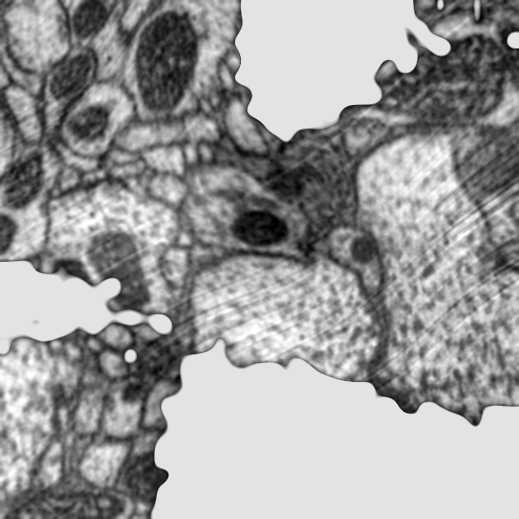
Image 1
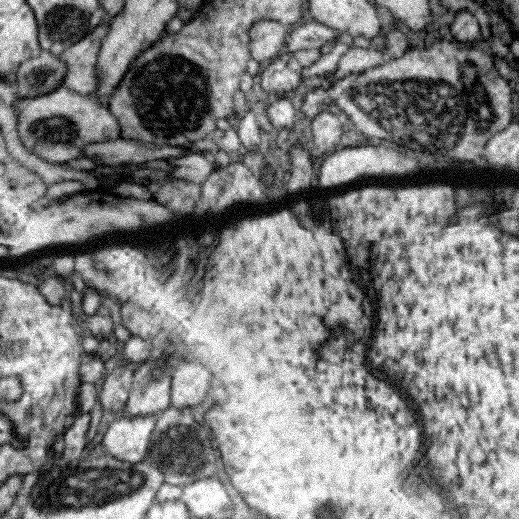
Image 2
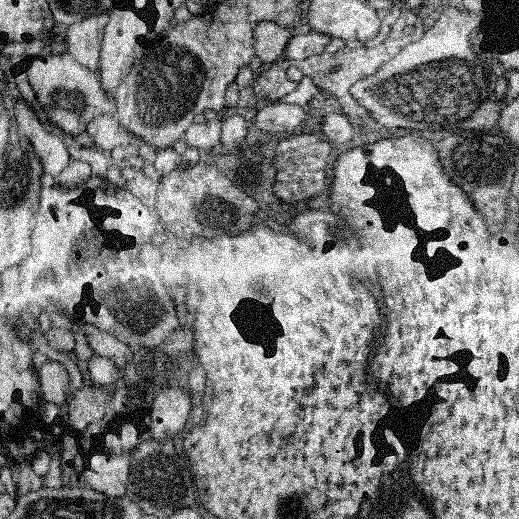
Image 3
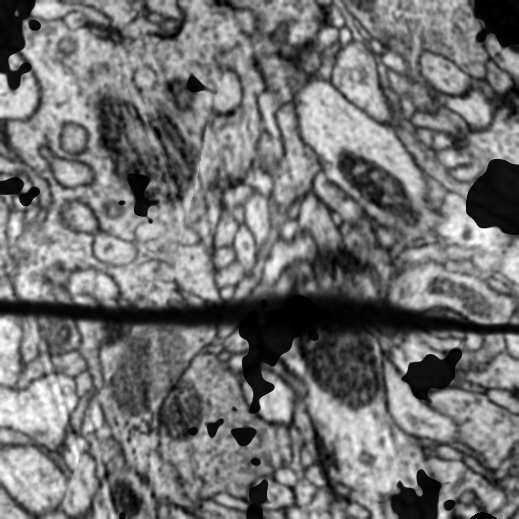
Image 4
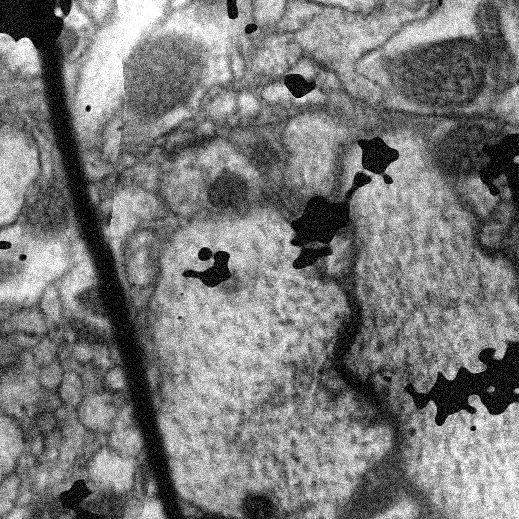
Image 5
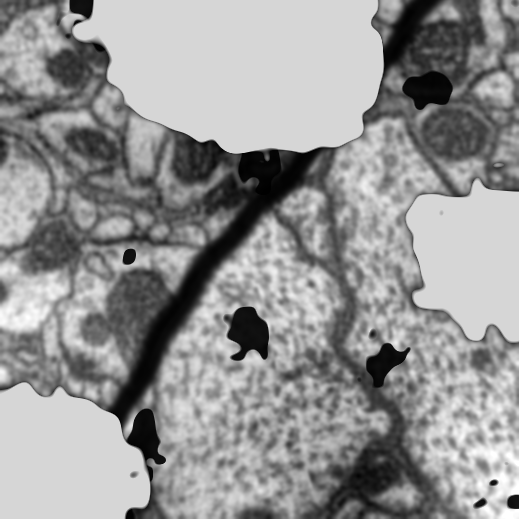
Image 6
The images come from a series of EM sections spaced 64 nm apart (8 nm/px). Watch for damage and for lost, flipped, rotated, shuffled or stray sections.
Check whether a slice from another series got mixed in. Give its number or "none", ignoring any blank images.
4

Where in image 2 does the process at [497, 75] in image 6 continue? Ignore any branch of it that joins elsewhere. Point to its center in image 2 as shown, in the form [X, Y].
[503, 149]

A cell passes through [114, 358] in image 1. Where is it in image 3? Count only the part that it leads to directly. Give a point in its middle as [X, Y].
[102, 373]

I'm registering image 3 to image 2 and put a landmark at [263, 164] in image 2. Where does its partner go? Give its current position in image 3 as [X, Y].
[242, 165]

